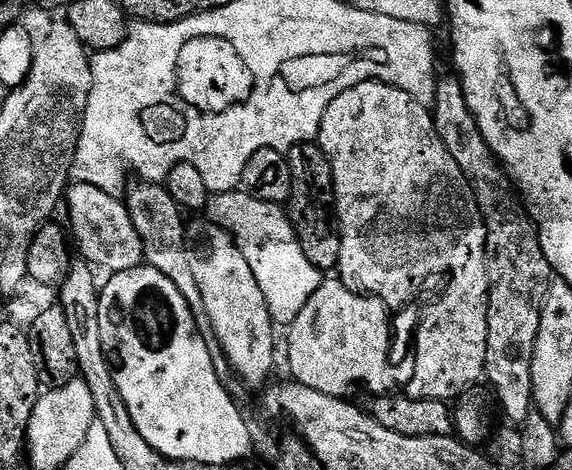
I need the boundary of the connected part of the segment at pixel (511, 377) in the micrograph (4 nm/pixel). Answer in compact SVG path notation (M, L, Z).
M456 74L438 78L437 99L431 104L433 124L437 127L443 145L455 157L455 165L463 169L467 181L473 187L479 209L485 218L487 229L486 249L488 251L489 268L489 308L487 309L487 361L485 362L484 378L489 379L491 386L497 390L496 402L501 402L505 415L511 422L523 425L529 420L529 415L535 410L533 405L533 386L531 385L531 361L535 357L535 341L539 337L539 321L545 298L549 292L550 283L554 282L553 266L541 248L537 236L537 224L529 216L512 178L507 174L502 162L493 154L487 145L471 109L467 105L465 90Z

